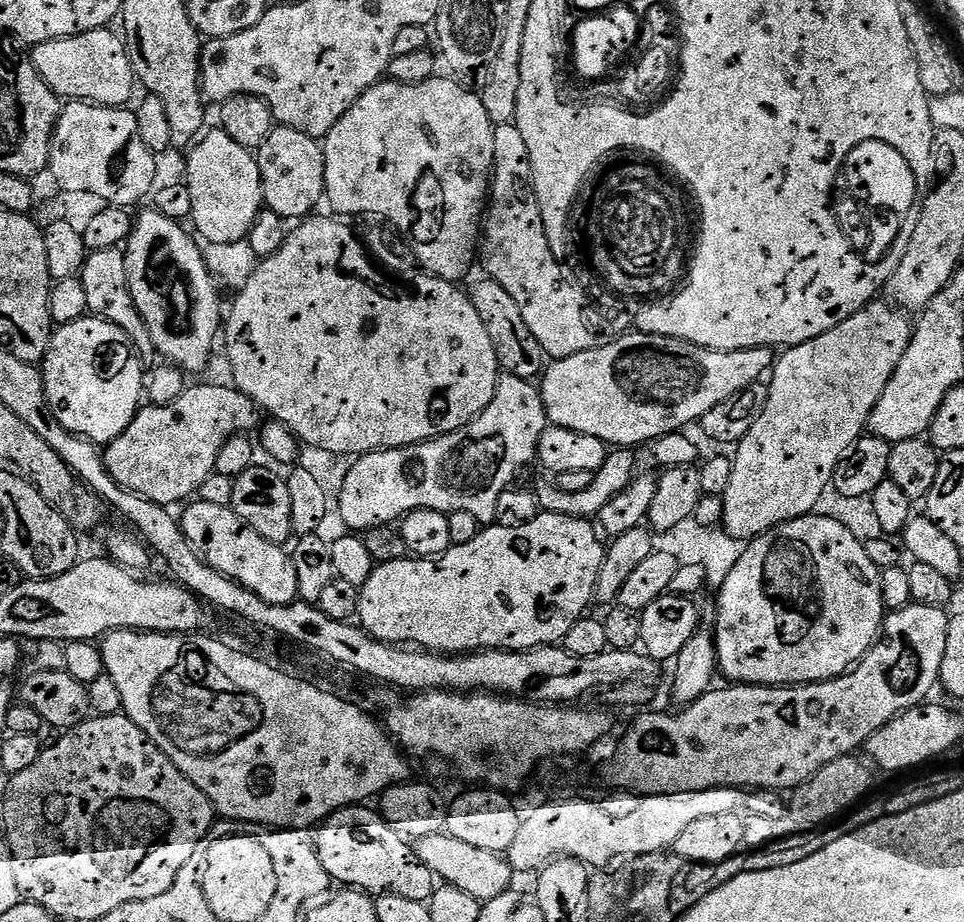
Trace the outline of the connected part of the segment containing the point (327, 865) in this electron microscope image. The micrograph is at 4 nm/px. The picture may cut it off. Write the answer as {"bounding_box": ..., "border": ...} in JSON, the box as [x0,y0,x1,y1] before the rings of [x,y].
{"bounding_box":[314,806,438,902],"border":[[[368,806],[340,808],[323,821],[315,832],[314,847],[318,854],[318,862],[322,862],[322,870],[326,870],[329,881],[336,883],[337,880],[345,889],[367,892],[373,897],[387,894],[398,898],[410,898],[410,902],[426,902],[438,887],[432,871],[416,857],[415,847],[388,824],[379,811],[372,809],[371,812]]]}

